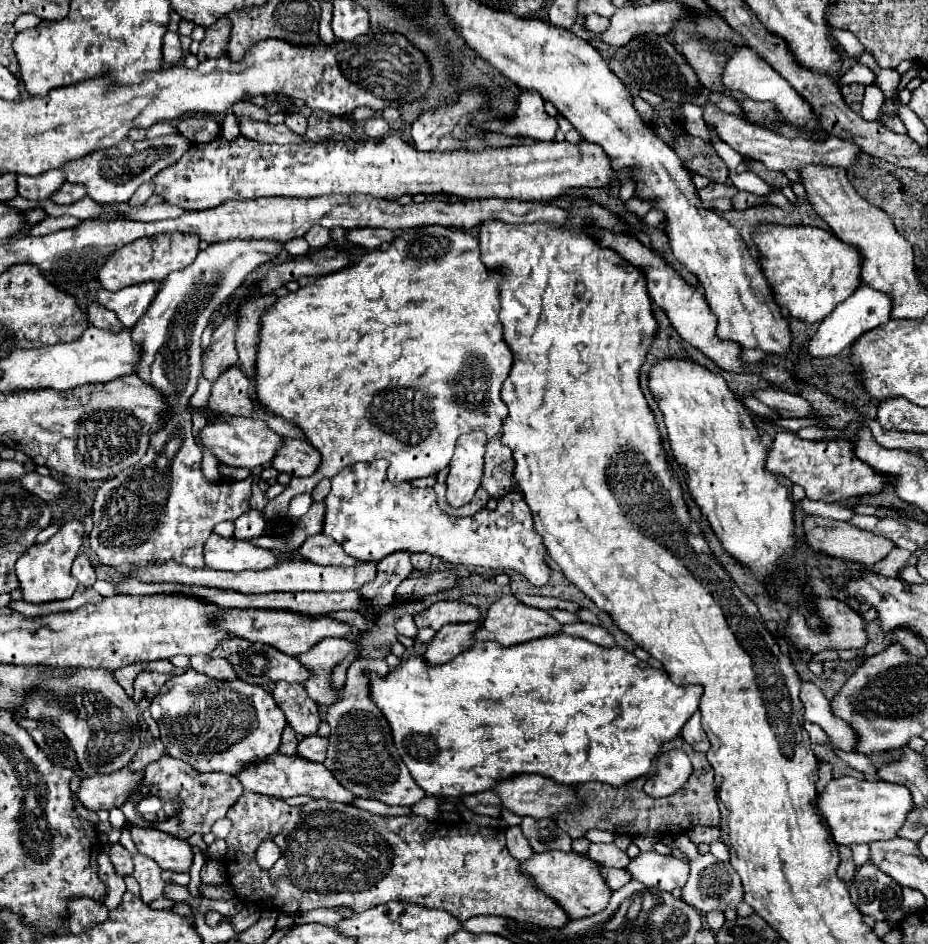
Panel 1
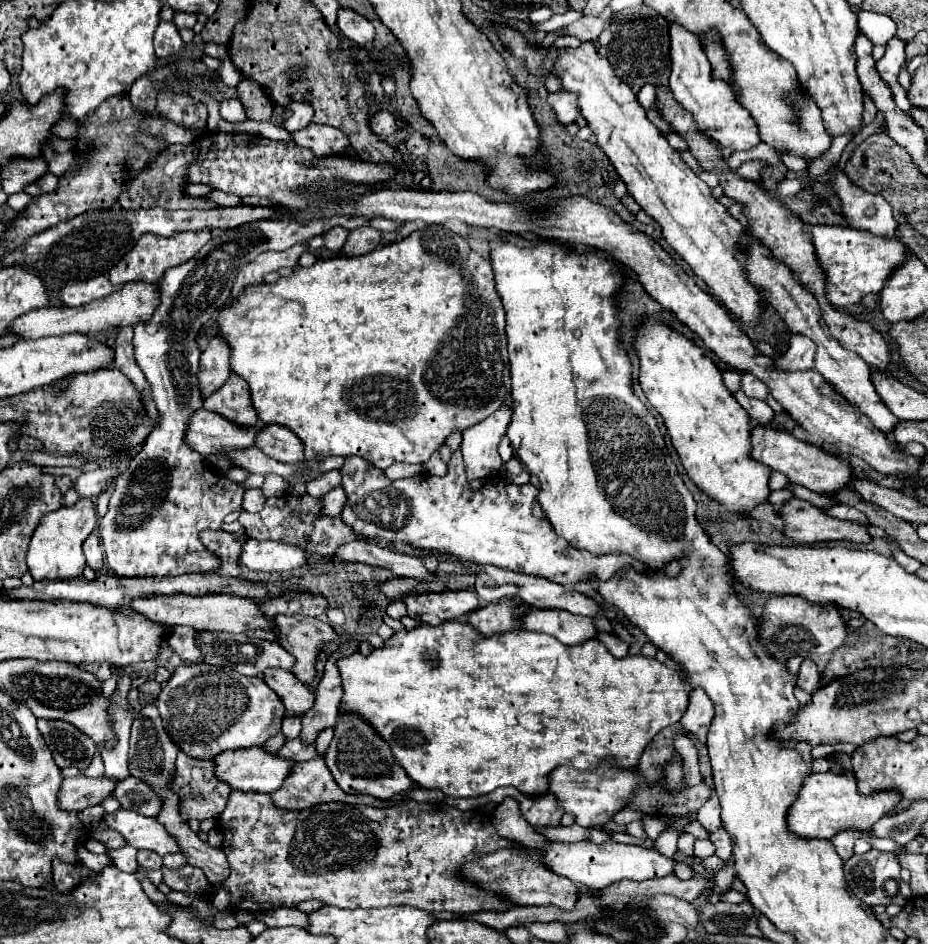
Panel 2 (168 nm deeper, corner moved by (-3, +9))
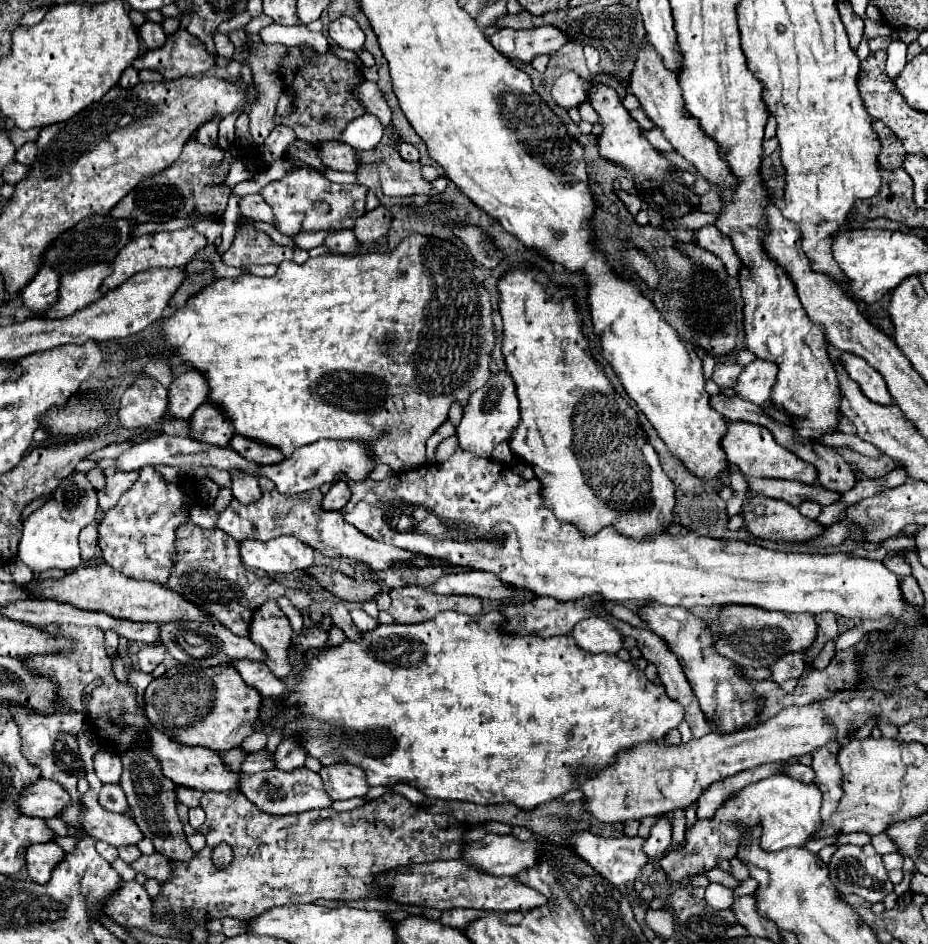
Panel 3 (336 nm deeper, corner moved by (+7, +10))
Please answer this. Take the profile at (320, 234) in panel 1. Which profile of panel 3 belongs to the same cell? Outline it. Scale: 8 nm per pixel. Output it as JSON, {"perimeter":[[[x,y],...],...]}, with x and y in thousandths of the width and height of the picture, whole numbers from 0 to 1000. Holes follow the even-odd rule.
{"perimeter":[[[363,245],[350,253],[350,260],[357,268],[385,268],[387,255],[380,245]]]}

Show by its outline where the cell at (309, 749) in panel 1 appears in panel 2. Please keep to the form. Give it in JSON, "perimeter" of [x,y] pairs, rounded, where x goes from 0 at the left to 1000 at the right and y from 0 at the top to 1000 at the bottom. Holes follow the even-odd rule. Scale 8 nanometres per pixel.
{"perimeter":[[[314,782],[314,784],[309,784],[309,790],[305,790],[305,794],[301,794],[301,801],[314,803],[318,807],[329,807],[335,803],[344,803],[344,797],[342,797],[339,786],[327,786],[324,782]]]}

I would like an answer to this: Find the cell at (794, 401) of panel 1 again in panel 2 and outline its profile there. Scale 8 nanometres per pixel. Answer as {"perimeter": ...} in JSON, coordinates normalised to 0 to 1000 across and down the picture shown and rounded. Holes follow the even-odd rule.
{"perimeter":[[[801,396],[801,403],[798,403],[798,411],[805,419],[809,422],[818,422],[818,424],[827,424],[829,422],[829,411],[824,405],[820,405],[818,400],[814,400],[811,396]]]}

